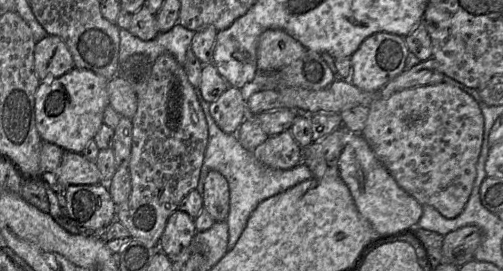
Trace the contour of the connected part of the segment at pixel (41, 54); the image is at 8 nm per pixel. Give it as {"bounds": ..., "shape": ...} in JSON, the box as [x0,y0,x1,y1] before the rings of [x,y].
{"bounds":[34,35,75,82],"shape":[[[49,35],[35,45],[34,67],[42,82],[63,76],[75,64],[66,43],[58,36]]]}

